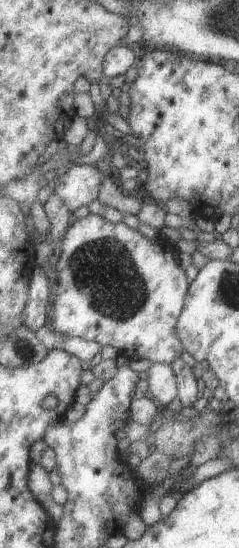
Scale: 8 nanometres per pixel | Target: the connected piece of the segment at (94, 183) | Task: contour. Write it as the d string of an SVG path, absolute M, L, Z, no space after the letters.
M71 164L60 171L54 192L75 212L81 206L89 206L99 200L103 181L103 174L96 165Z

